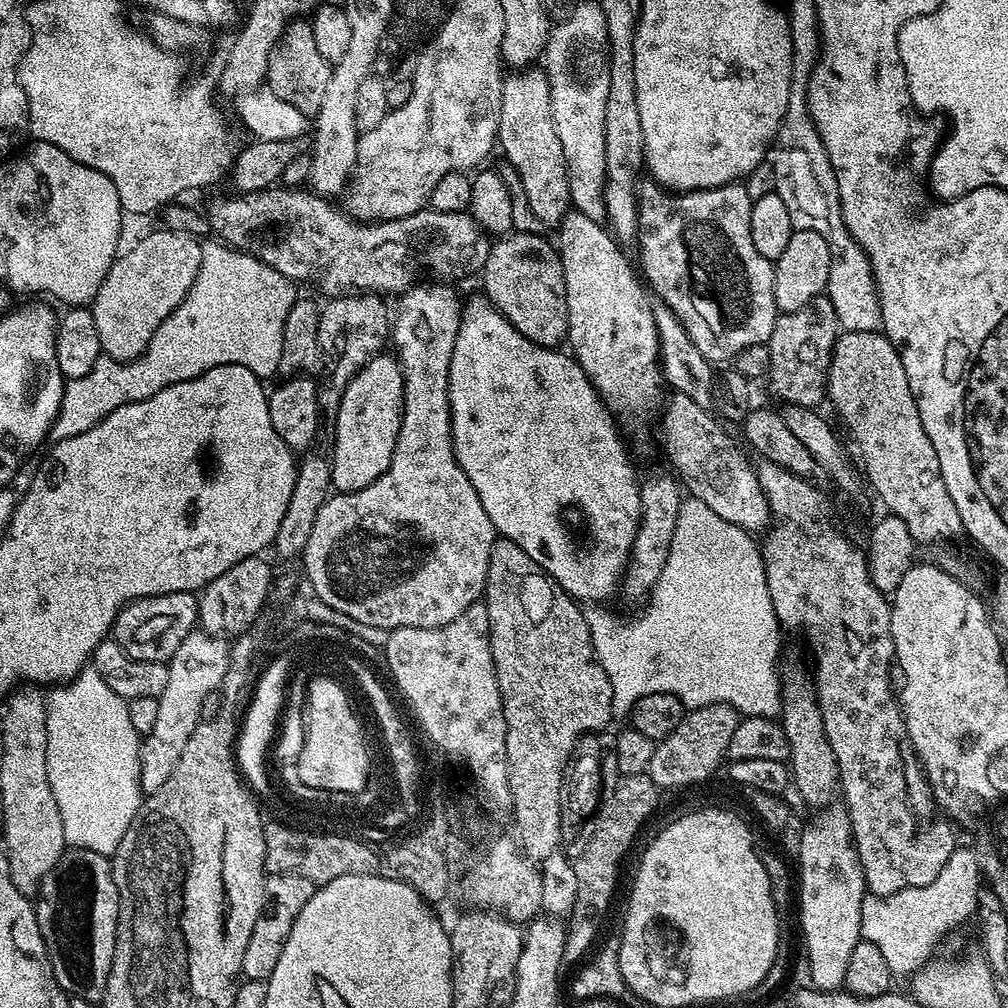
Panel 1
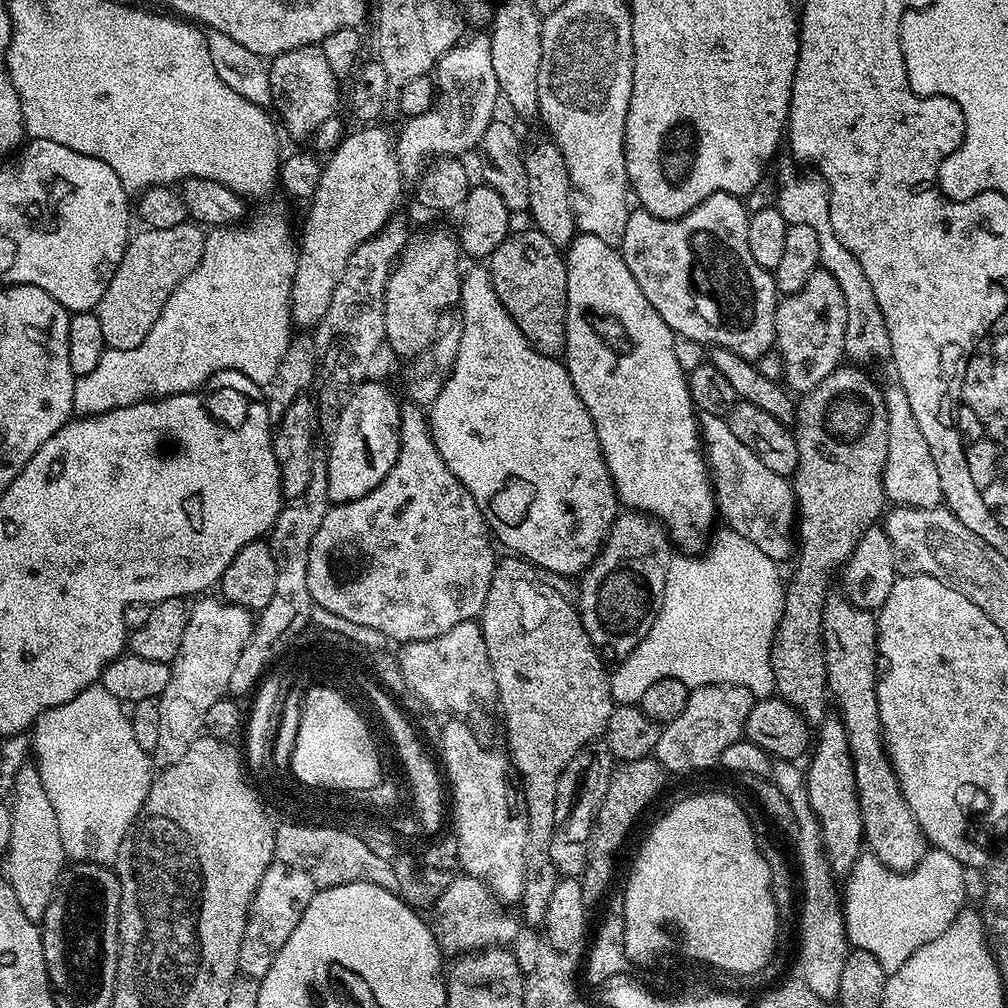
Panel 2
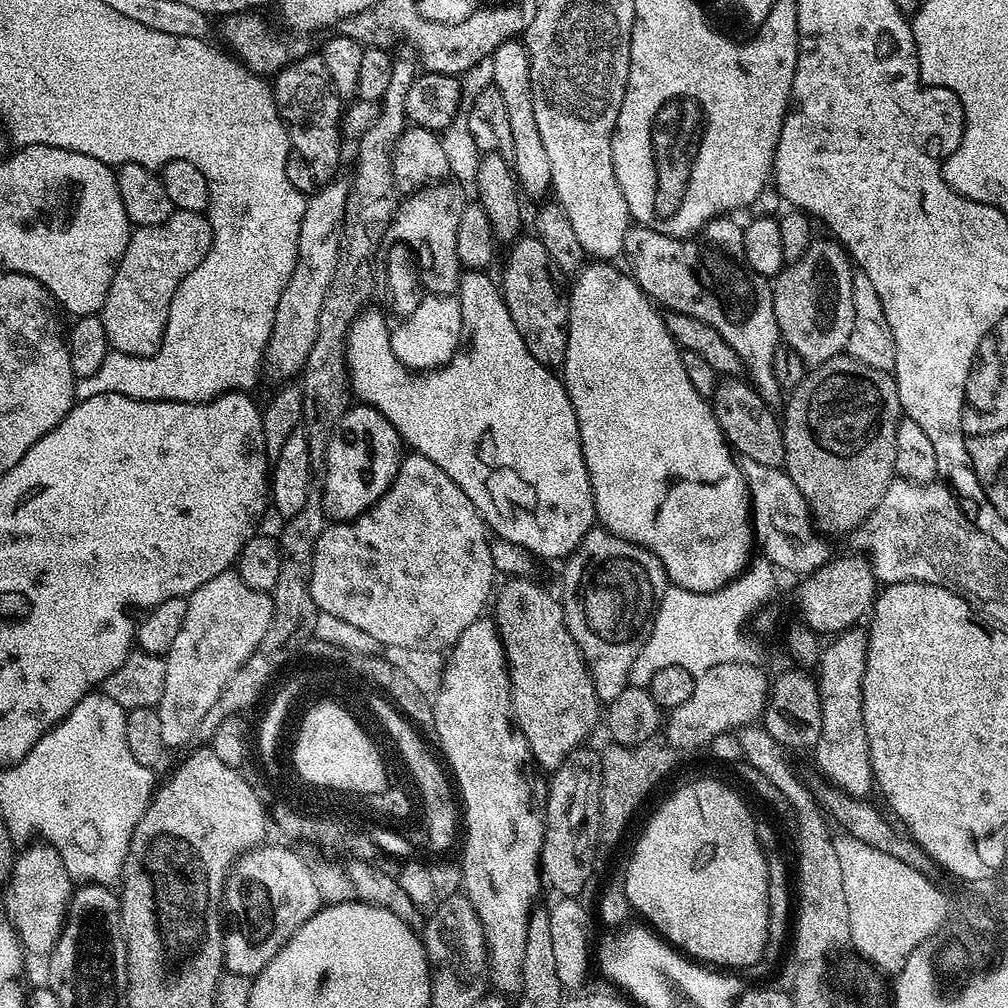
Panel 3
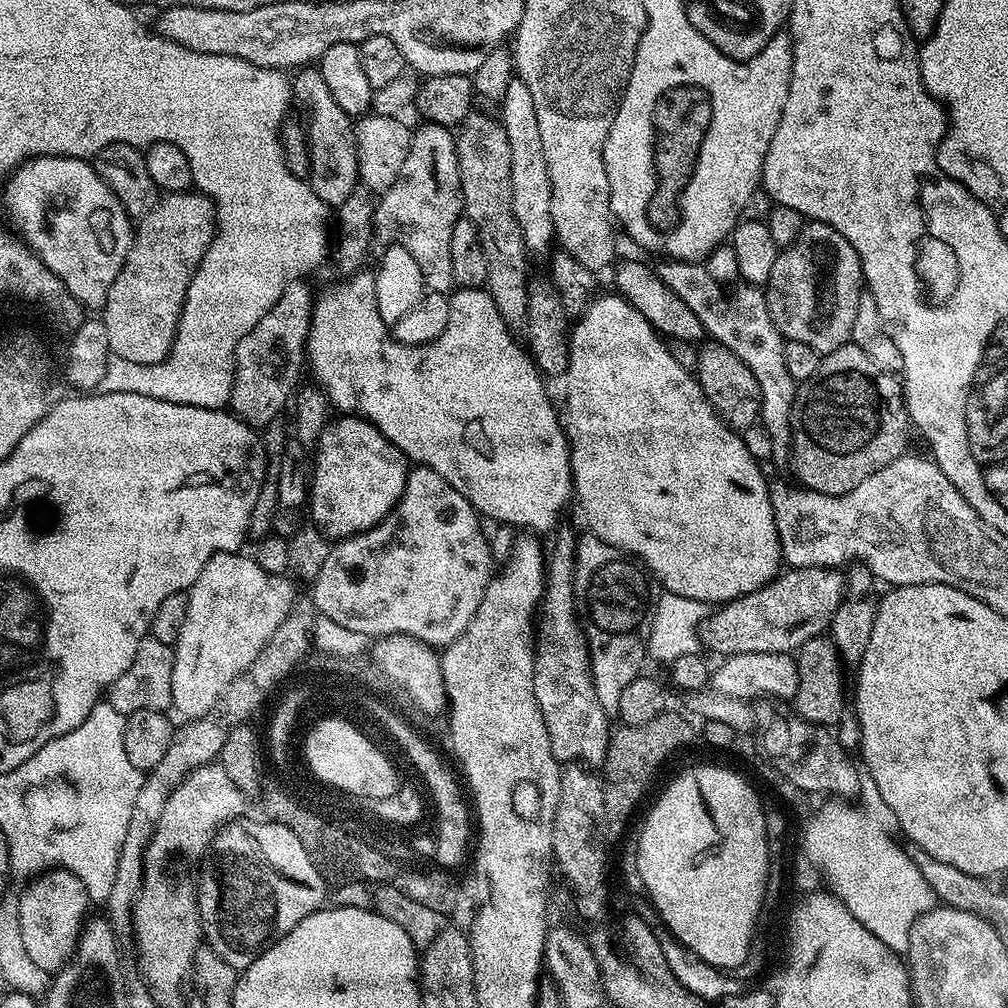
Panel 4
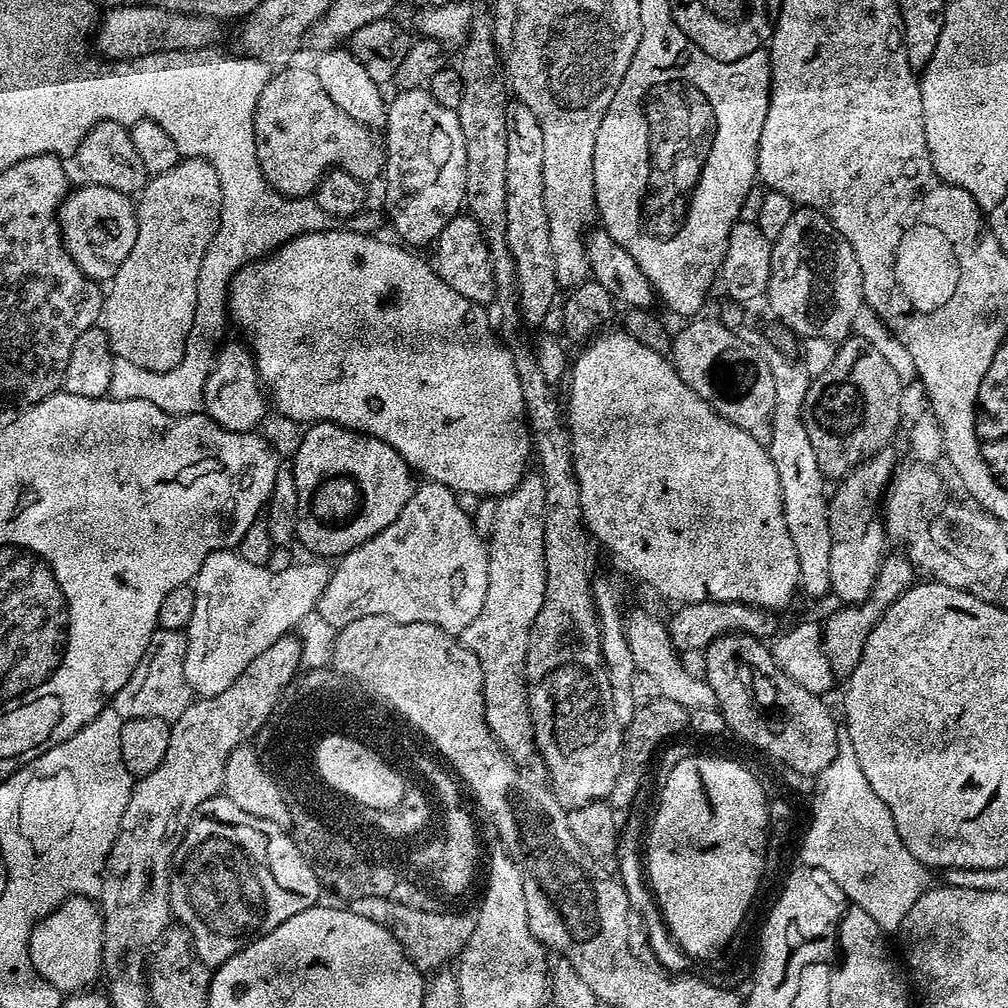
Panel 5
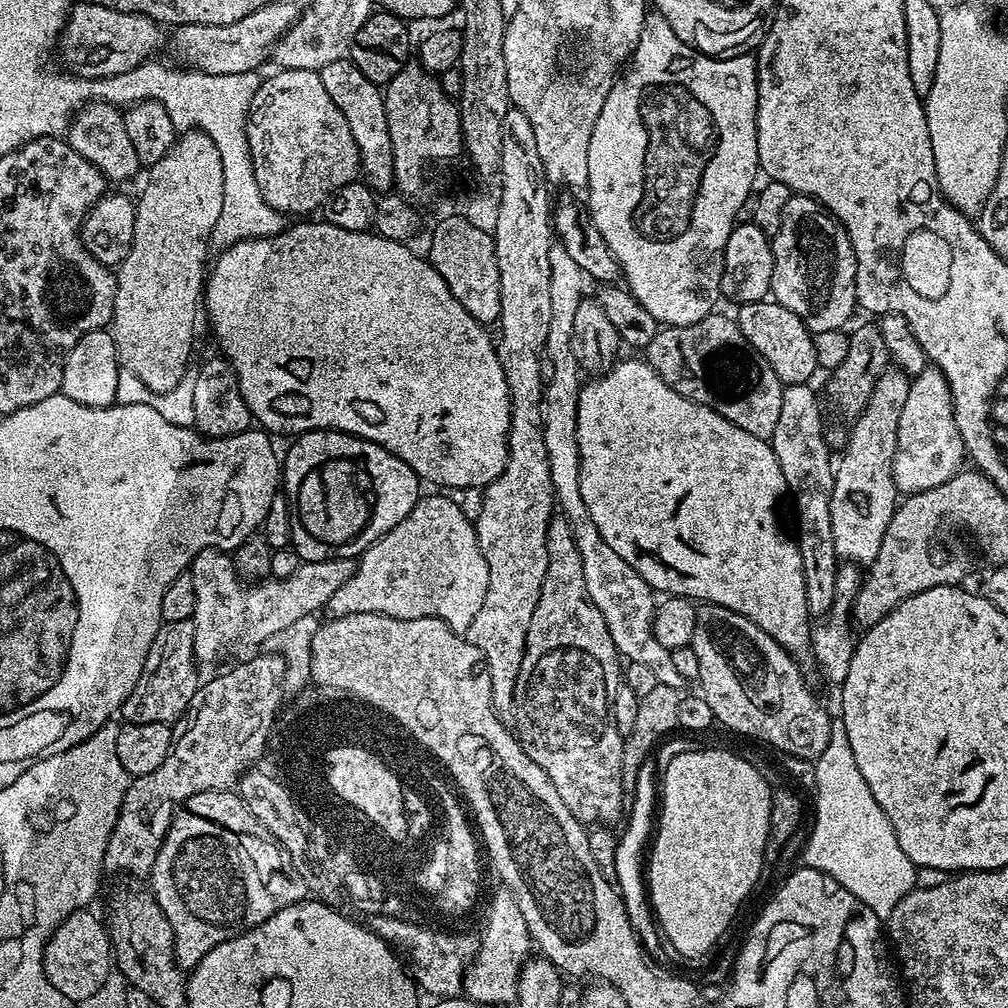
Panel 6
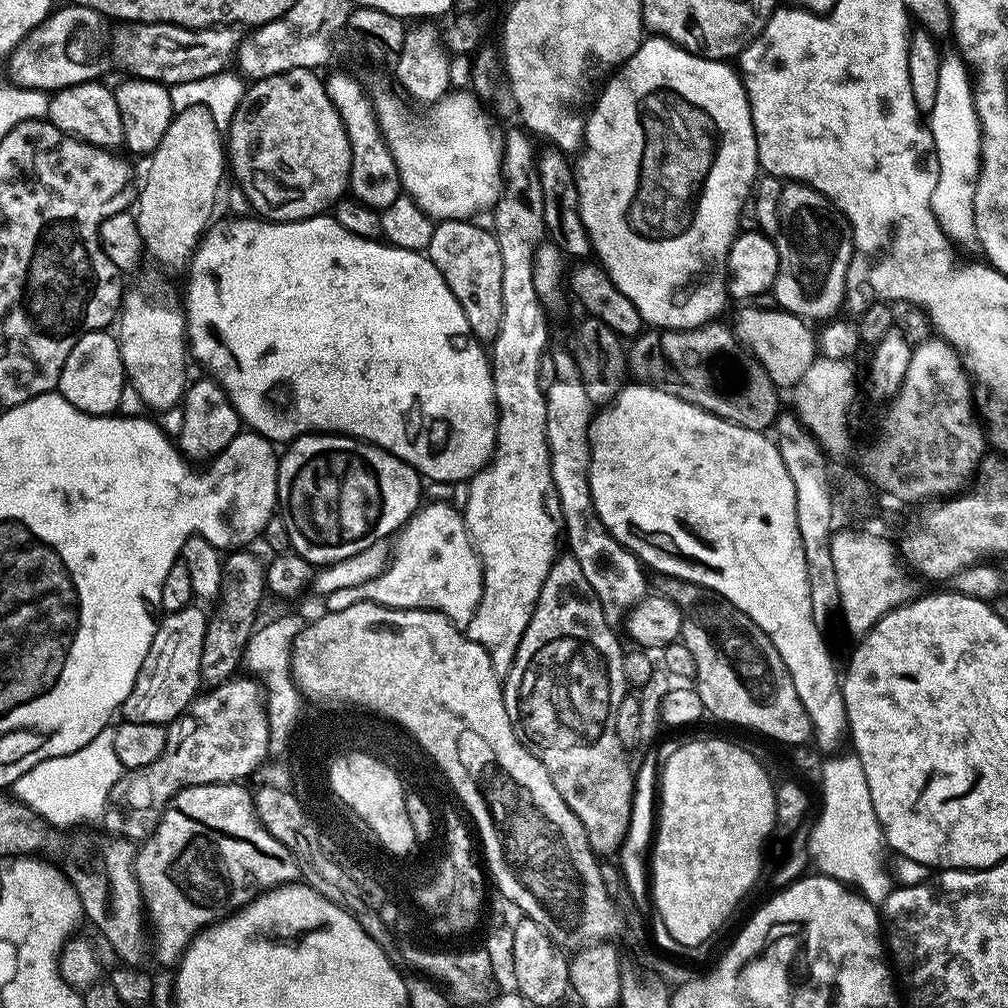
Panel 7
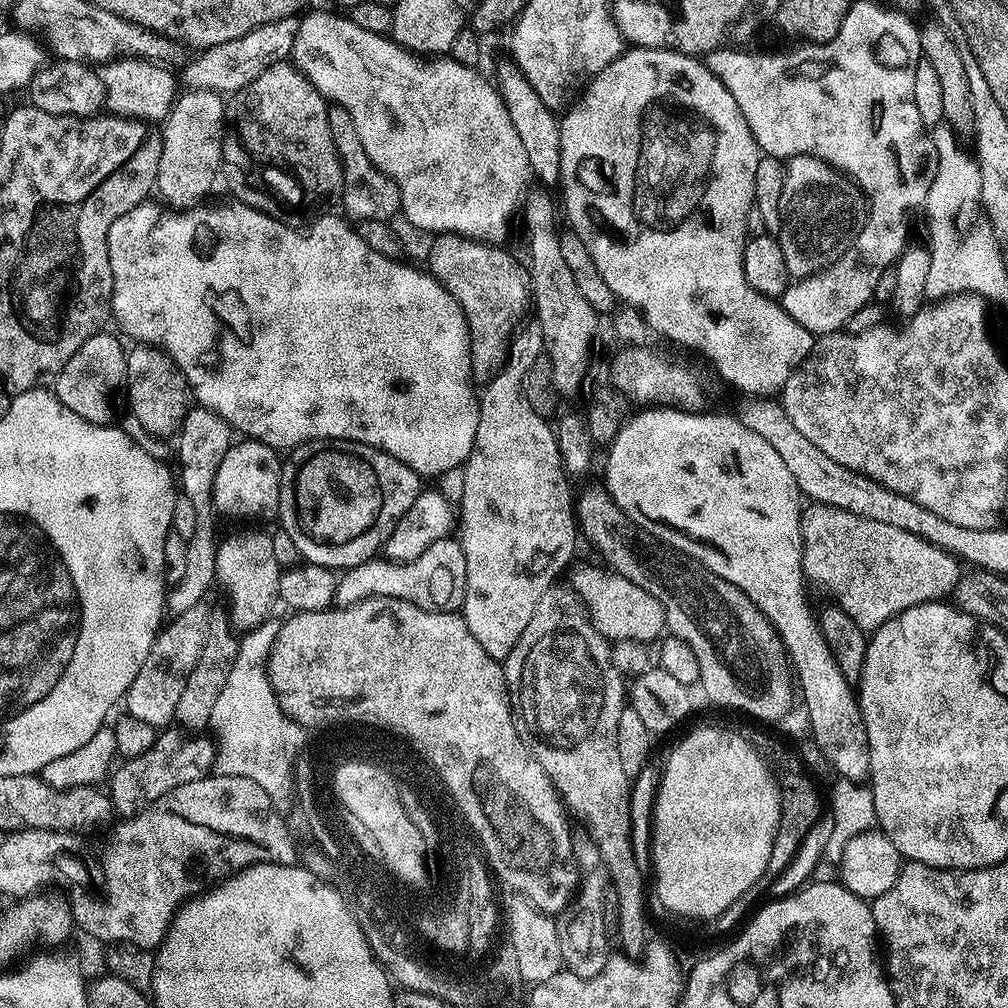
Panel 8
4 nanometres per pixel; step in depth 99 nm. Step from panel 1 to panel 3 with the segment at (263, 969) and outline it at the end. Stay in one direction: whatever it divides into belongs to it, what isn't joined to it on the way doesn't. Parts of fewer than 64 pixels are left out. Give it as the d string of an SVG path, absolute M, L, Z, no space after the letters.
M275 842L268 843L241 852L224 880L224 966L227 971L249 978L255 978L280 953L282 945L322 907L318 886L314 886L312 870L304 856L295 848L283 848Z

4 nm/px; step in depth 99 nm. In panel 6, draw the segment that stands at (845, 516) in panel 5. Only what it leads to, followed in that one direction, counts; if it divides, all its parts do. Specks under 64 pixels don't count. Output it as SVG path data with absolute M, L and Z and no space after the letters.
M889 367L878 378L868 404L851 425L844 457L834 468L830 498L830 526L834 530L834 550L841 561L868 566L882 546L882 538L898 507L896 483L892 477L892 459L896 453L898 418L906 406L909 373Z

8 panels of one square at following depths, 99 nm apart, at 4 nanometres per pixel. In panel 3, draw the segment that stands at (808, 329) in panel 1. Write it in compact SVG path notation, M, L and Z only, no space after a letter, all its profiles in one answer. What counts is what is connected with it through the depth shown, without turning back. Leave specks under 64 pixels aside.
M813 239L806 254L781 268L780 273L771 281L774 318L778 322L780 339L796 351L808 366L824 364L830 358L841 355L850 342L850 330L854 330L854 265L842 245L837 244L835 239L827 239Z

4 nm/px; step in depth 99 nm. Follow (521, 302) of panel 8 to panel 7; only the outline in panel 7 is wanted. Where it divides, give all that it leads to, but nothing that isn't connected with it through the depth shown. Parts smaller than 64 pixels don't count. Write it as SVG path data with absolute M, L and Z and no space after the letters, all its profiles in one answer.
M471 219L460 220L460 298L458 302L477 340L491 342L500 333L504 314L502 250L498 250L495 231L485 228L479 228Z

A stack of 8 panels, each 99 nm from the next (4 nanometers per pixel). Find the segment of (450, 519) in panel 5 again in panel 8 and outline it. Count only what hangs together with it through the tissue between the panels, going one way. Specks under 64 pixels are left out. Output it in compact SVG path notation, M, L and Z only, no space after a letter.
M445 538L434 542L411 564L384 562L380 572L372 572L371 563L349 568L337 579L335 603L349 608L368 596L389 596L405 600L431 612L460 612L466 594L466 558L462 554L459 539Z

